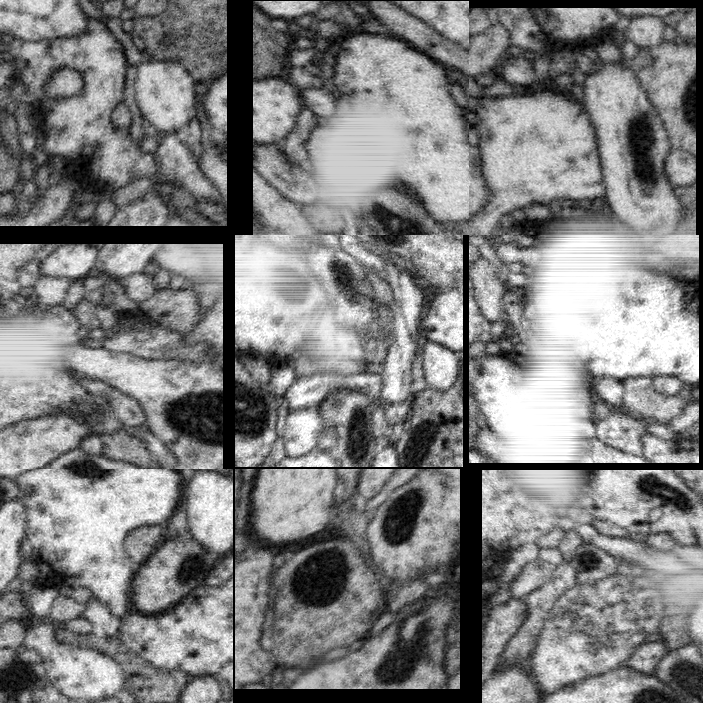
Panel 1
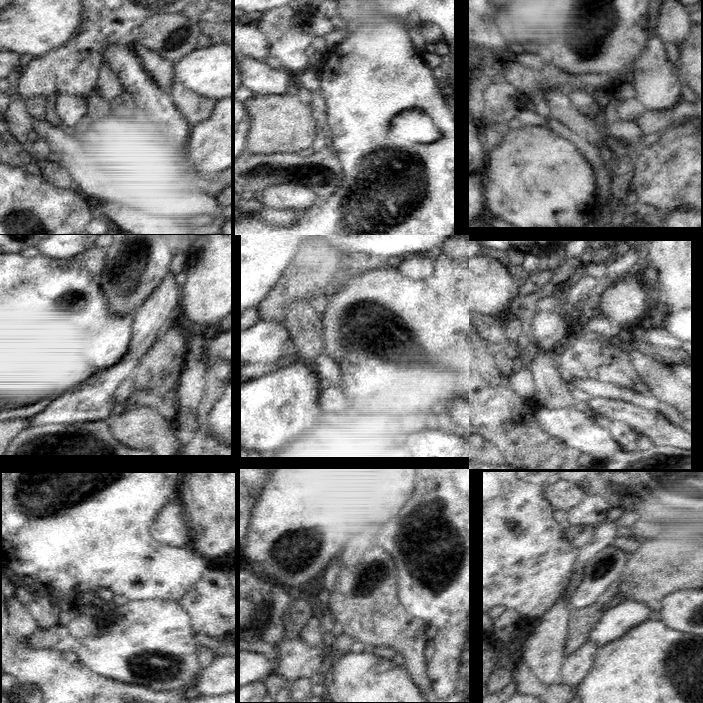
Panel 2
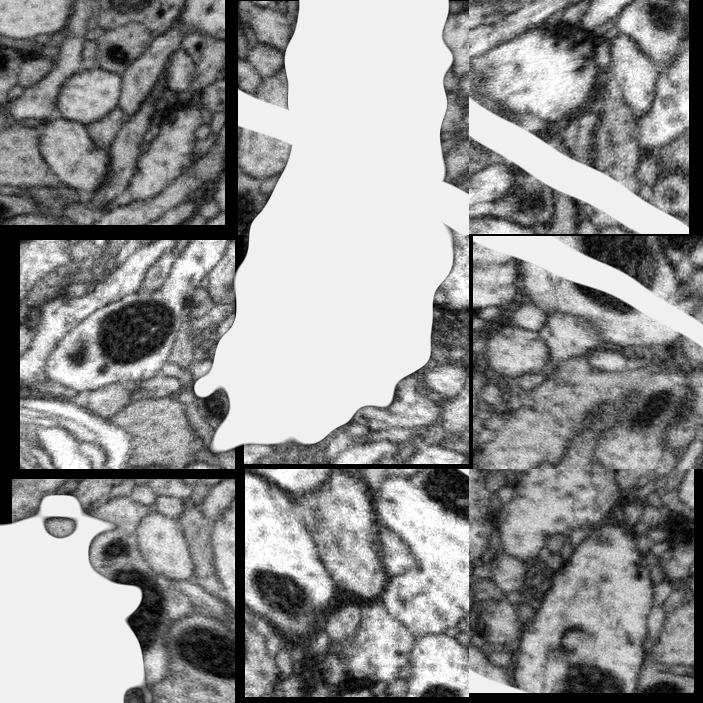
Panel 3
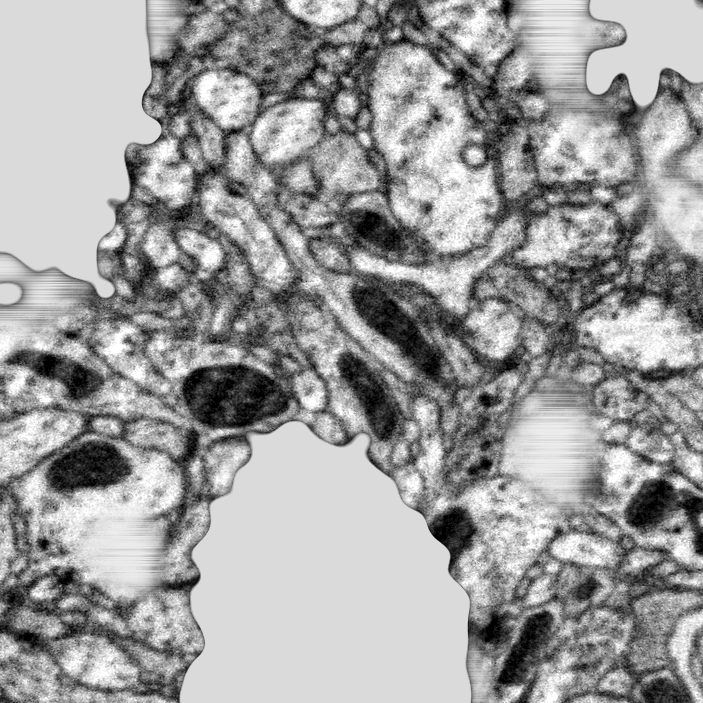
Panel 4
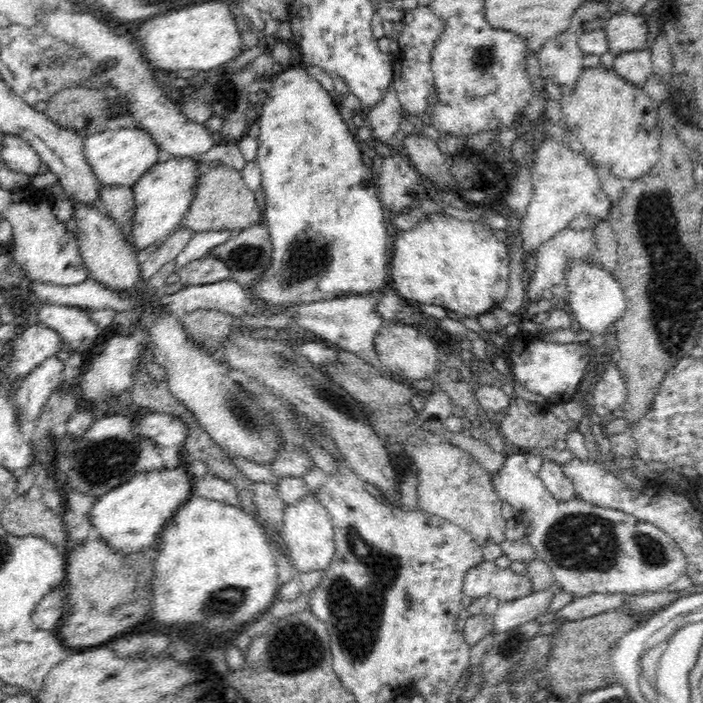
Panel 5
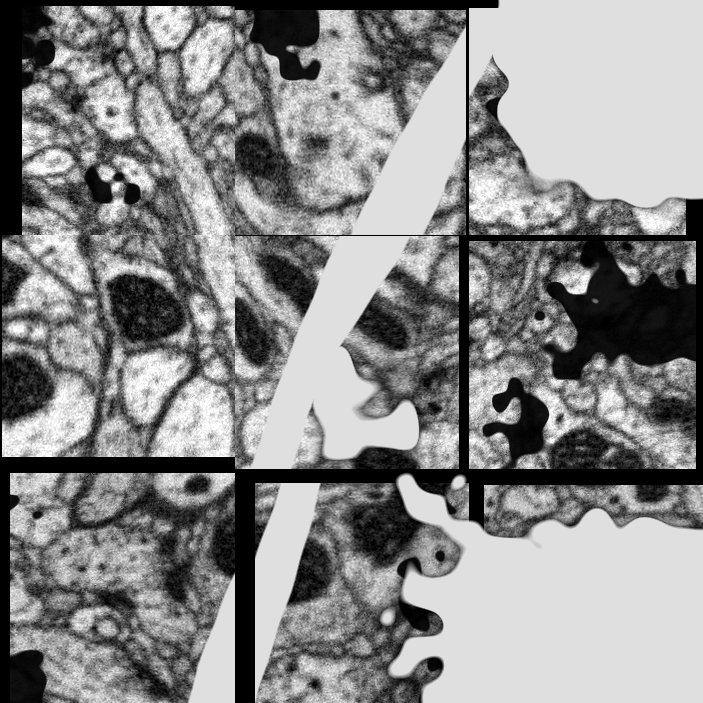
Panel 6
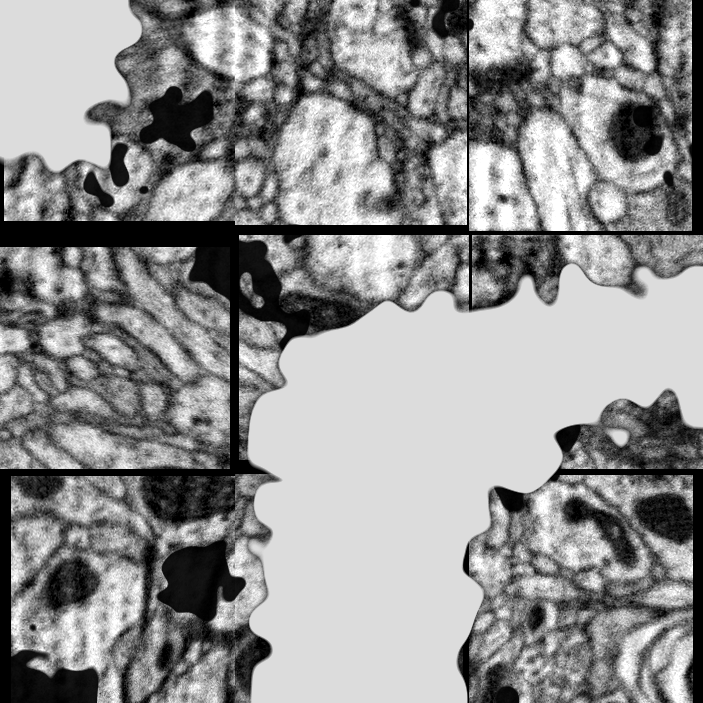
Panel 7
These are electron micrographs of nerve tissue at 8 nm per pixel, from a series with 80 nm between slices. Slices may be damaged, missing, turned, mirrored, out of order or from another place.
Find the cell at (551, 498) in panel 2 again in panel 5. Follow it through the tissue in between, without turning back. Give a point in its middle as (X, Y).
(486, 579)

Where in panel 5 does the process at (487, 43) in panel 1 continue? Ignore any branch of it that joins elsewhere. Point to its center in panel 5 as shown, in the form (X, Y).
(384, 119)

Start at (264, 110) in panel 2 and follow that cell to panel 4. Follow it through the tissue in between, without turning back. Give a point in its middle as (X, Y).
(342, 167)

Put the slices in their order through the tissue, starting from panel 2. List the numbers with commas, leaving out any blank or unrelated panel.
2, 3, 5, 6, 4, 7, 1

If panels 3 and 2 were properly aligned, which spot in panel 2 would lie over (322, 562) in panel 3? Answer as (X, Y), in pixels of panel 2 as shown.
(257, 522)

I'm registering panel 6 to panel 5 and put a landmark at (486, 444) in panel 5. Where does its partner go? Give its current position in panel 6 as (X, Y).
(516, 363)

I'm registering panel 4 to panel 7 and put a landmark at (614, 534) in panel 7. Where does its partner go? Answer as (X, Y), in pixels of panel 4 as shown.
(700, 513)

